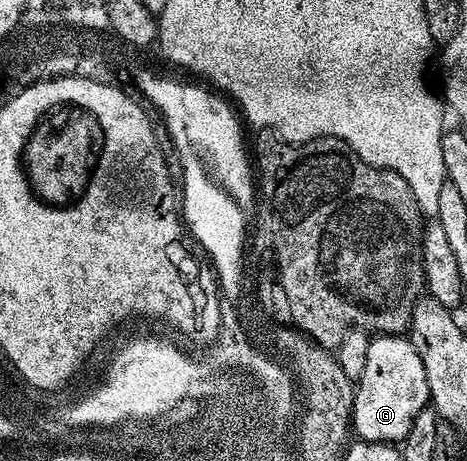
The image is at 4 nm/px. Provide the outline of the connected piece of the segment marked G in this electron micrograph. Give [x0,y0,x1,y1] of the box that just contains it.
[354,334,430,443]

